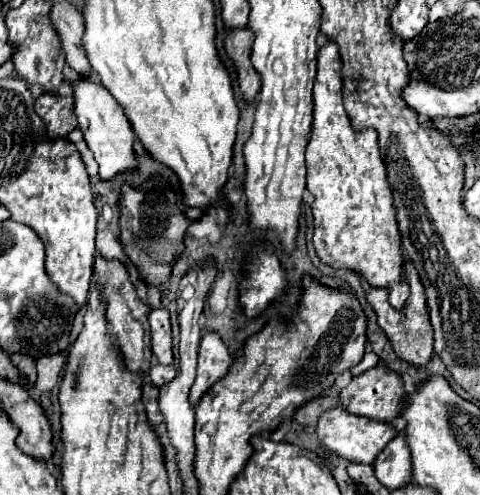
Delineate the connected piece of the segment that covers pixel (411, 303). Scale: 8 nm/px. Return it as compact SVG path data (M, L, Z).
M406 263L406 273L404 277L408 279L410 283L410 297L408 297L408 303L406 303L406 309L404 311L396 311L396 309L390 309L390 303L388 303L388 291L386 289L372 289L372 287L366 287L366 295L368 295L368 303L374 307L376 315L378 315L378 325L382 327L382 331L386 333L394 353L414 365L414 367L426 367L428 361L432 359L434 355L434 349L432 349L432 325L430 325L430 317L428 317L428 305L426 305L426 295L424 295L424 285L420 283L420 277L414 269L412 263Z

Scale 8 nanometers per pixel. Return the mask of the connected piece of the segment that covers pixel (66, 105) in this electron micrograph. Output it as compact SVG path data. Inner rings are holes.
M44 93L34 103L36 113L46 123L46 131L52 139L66 137L72 129L76 129L74 117L74 97L62 97L54 93Z

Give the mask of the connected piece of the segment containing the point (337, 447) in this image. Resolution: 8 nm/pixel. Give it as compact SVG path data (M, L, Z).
M338 407L332 411L326 411L316 427L316 435L320 439L320 443L324 447L328 447L330 451L342 455L344 459L352 461L352 463L366 463L372 465L378 457L378 453L396 437L396 429L390 423L384 421L374 421L368 417L360 417L354 413L348 413L346 409Z

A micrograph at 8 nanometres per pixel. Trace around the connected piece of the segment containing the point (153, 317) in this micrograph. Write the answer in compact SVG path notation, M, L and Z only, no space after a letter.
M154 309L148 319L152 325L152 353L154 353L154 357L162 365L172 365L174 353L172 353L170 313L166 309Z

